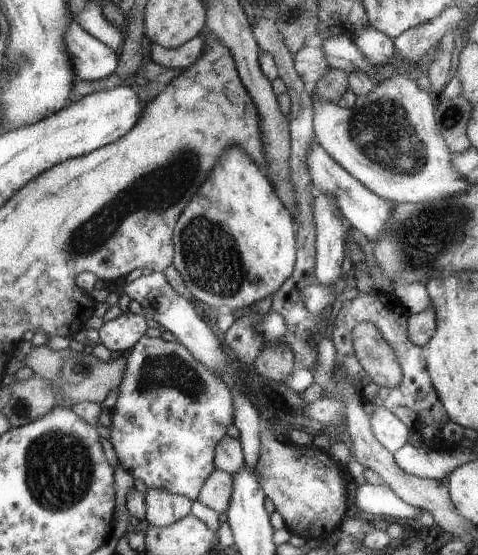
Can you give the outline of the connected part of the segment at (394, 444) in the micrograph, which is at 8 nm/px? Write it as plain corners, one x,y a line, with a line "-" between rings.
376,406
371,418
371,432
379,444
394,454
407,443
411,429
395,416
393,410

